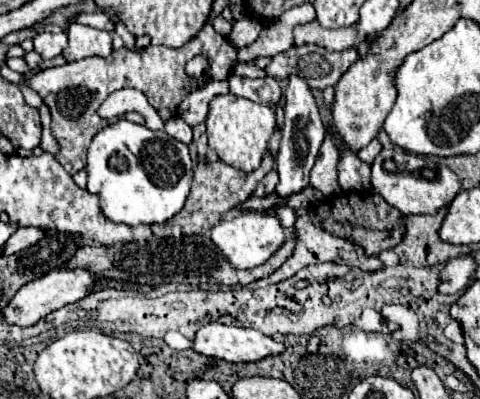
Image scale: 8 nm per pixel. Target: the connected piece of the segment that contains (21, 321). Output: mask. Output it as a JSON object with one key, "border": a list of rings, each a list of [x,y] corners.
{"border":[[[60,268],[60,270],[52,270],[50,274],[28,282],[26,286],[22,286],[16,296],[8,302],[6,308],[2,308],[4,320],[8,324],[18,324],[18,326],[30,326],[36,324],[40,318],[44,318],[46,314],[66,306],[66,304],[74,304],[80,302],[82,298],[86,298],[96,286],[96,276],[86,270],[86,268]]]}

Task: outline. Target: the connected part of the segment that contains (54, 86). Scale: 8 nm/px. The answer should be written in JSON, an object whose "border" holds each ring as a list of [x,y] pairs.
{"border":[[[208,22],[196,36],[196,40],[190,40],[184,48],[164,48],[164,46],[146,46],[142,50],[112,50],[106,58],[92,56],[78,62],[68,62],[60,68],[42,70],[42,74],[36,74],[26,80],[28,86],[32,86],[42,100],[50,106],[52,114],[52,136],[60,144],[60,152],[54,154],[54,158],[60,162],[60,166],[74,176],[78,170],[86,168],[86,154],[90,148],[92,138],[110,122],[98,116],[100,104],[116,90],[120,88],[136,88],[140,90],[150,106],[156,108],[162,120],[168,120],[176,114],[176,108],[184,100],[190,90],[196,90],[194,80],[190,80],[184,74],[186,62],[196,56],[206,54],[210,62],[210,76],[212,80],[226,80],[232,74],[232,68],[238,62],[238,48],[230,44],[230,40],[222,34],[218,34],[212,24]]]}

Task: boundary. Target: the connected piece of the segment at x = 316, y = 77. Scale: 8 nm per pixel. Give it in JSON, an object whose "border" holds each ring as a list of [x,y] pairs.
{"border":[[[302,44],[276,54],[266,72],[272,78],[288,78],[288,74],[296,72],[298,66],[298,74],[308,80],[310,88],[324,90],[326,86],[334,86],[356,58],[356,48],[328,52],[318,44]]]}

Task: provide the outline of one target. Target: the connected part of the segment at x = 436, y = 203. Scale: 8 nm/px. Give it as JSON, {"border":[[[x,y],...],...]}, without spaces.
{"border":[[[398,146],[394,148],[384,148],[374,164],[372,164],[372,186],[374,190],[396,210],[400,210],[402,214],[410,216],[410,214],[436,214],[440,208],[448,206],[454,196],[462,190],[462,184],[458,180],[458,176],[442,164],[434,164],[430,158],[422,156],[422,154],[412,154],[406,152]]]}

